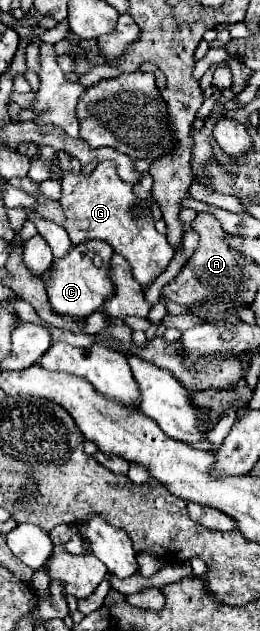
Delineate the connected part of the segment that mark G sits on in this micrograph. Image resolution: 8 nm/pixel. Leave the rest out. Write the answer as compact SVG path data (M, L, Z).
M62 150L58 152L58 162L62 168L60 206L66 216L64 228L72 244L86 240L108 242L114 252L126 258L126 262L132 266L134 280L142 286L142 290L146 290L166 270L174 256L174 248L168 244L166 236L158 234L154 228L150 206L134 194L132 184L126 184L118 178L112 162L100 162L90 176L74 176L70 170L70 156Z

